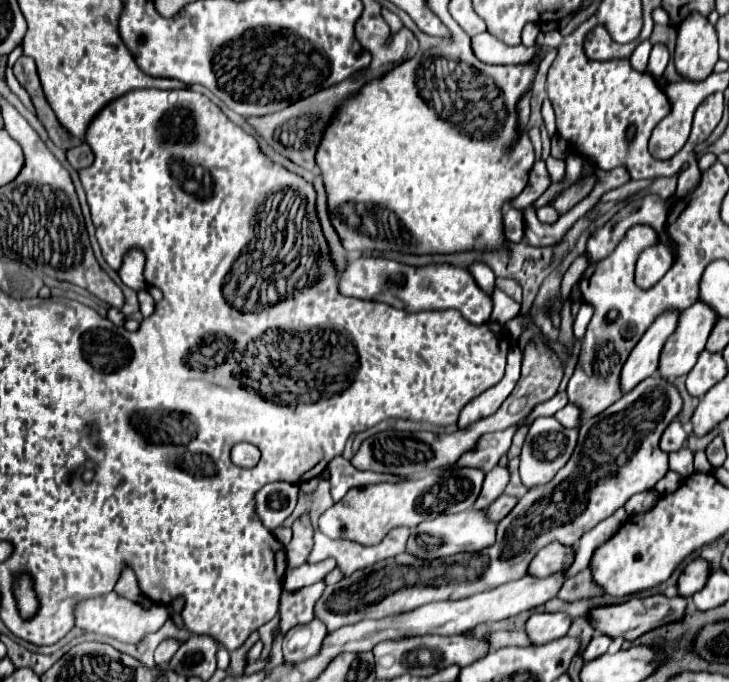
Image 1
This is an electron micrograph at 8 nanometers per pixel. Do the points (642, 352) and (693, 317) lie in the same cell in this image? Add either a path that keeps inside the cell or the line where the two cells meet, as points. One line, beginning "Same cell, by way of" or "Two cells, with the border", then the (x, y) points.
Two cells, with the border (656, 375), (662, 346), (665, 345), (666, 338), (669, 338), (669, 335), (673, 333), (674, 328), (677, 328), (680, 312)

